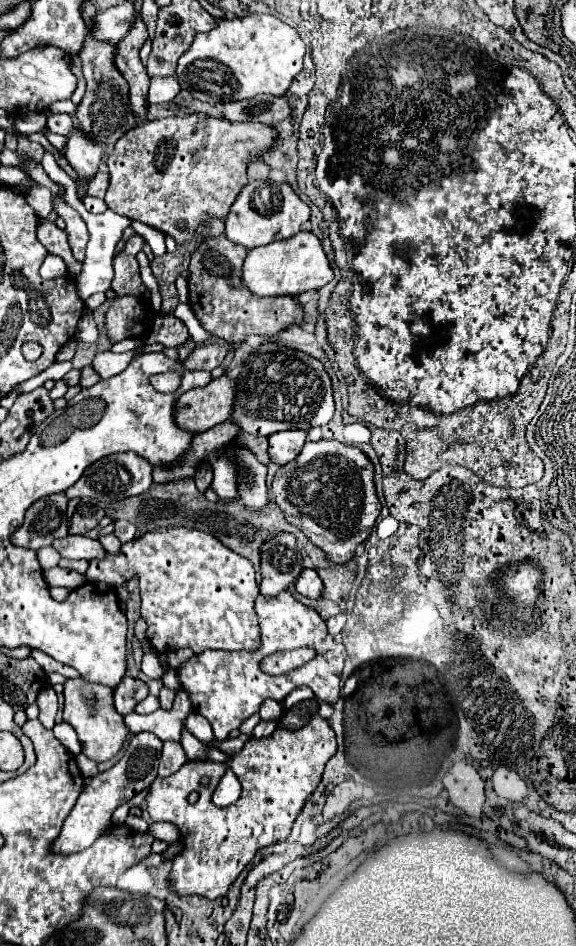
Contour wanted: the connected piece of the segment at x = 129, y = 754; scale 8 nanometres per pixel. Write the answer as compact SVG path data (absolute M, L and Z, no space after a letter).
M139 732L133 736L125 756L113 768L109 768L107 772L99 772L91 778L85 778L83 792L77 798L69 816L65 818L61 834L51 844L51 852L73 854L73 852L81 852L81 850L89 848L111 826L109 820L111 820L113 810L117 806L121 806L123 802L131 800L141 790L147 790L151 786L151 782L157 778L161 746L163 746L163 742L153 732Z

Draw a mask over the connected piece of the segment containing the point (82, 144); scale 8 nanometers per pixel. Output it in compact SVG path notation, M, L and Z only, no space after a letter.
M73 128L67 136L65 156L79 176L93 178L99 168L99 162L103 158L103 148L99 146L99 142L95 142L91 136L87 136L83 130Z

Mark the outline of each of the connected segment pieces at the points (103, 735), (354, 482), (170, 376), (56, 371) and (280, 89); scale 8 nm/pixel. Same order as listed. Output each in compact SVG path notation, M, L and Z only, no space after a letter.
M75 678L65 682L63 694L65 694L63 720L75 728L83 754L95 762L105 762L113 758L123 748L123 742L129 734L127 726L123 724L123 716L113 706L113 690L103 684L93 684L83 678Z
M337 440L307 442L291 464L279 466L271 484L271 494L287 522L303 530L335 564L345 564L355 558L355 550L371 534L365 526L375 526L381 512L373 486L371 460L359 448L345 446Z
M165 372L165 374L157 374L151 378L153 388L157 388L159 392L175 392L179 388L179 374L175 372Z
M55 362L55 364L51 364L51 366L43 372L45 382L47 382L47 380L51 380L51 378L53 378L55 382L57 382L57 380L61 380L61 378L71 370L71 368L73 368L73 364L71 364L71 362Z
M275 16L221 18L211 32L195 36L191 48L179 58L177 80L193 98L209 104L245 100L259 94L283 96L303 68L303 56L305 42L297 30Z

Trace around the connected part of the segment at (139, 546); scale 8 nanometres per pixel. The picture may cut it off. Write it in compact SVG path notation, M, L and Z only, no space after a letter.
M157 528L121 546L119 554L105 554L103 560L91 560L85 572L89 582L107 582L109 586L123 586L133 576L139 578L141 586L141 616L147 622L147 640L157 652L169 652L179 648L191 648L195 654L219 648L219 650L257 650L259 620L255 612L255 598L259 586L255 582L255 570L251 562L237 552L231 552L215 536L197 528Z

